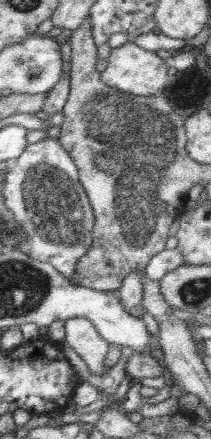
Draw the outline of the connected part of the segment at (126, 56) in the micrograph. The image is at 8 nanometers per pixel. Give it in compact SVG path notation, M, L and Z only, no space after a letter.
M127 42L122 46L111 49L107 58L107 68L101 72L101 81L117 90L137 95L153 96L163 90L163 86L169 82L167 63L157 53L145 50L133 42Z

